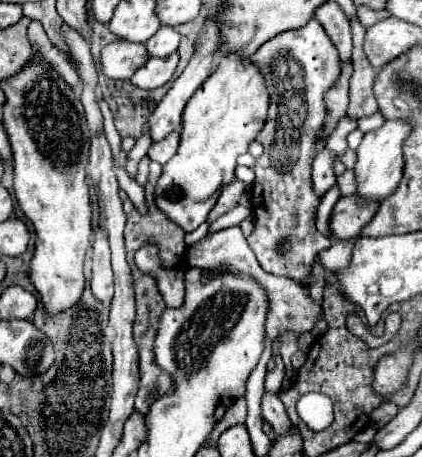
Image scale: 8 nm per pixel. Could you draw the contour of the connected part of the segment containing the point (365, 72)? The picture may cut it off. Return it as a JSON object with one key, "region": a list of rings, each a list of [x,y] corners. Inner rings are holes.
{"region":[[[352,21],[350,25],[352,25],[352,39],[354,39],[354,51],[352,51],[354,73],[350,77],[348,115],[360,119],[364,115],[372,115],[378,111],[378,103],[374,97],[374,79],[378,73],[370,67],[370,63],[362,51],[366,29],[360,25],[360,21]]]}

